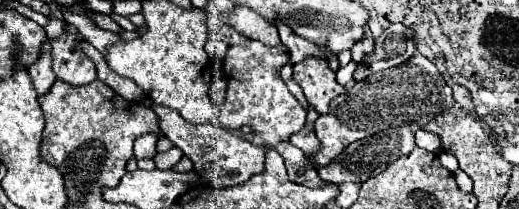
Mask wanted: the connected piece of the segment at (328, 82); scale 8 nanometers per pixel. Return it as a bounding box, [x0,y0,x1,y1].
[293,58,343,116]

